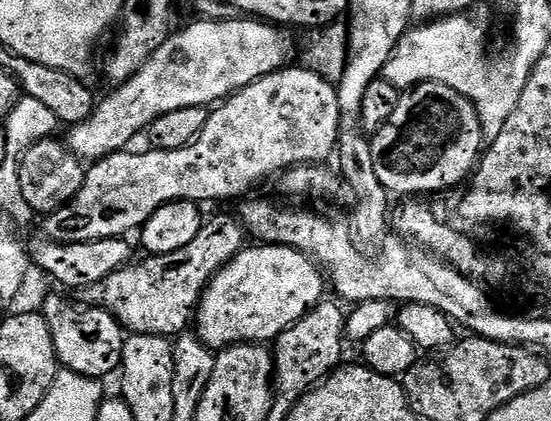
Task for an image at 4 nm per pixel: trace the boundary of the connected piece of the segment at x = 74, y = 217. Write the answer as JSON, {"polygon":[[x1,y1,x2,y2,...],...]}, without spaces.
{"polygon":[[293,65,285,66,283,69,279,71,275,71,274,73,270,73,266,77,262,77,258,81,254,81,251,85,249,85,249,87,242,88,241,91,236,92,235,95,229,95,227,99,223,100,223,102,221,102,219,106,217,106,215,110,213,110,211,114,209,114,208,120,206,121,206,129,202,129,202,133,199,135,199,137,197,137,195,141,193,141,188,147,183,147,182,149,174,149,173,151,153,151,151,149,148,149,148,150,144,150,145,152,144,151,138,152,137,155,131,155,130,153,131,150,125,149,123,151,116,152,116,154,114,155,108,155,104,159,95,160,95,162,93,162,91,166,87,168,84,177,84,184,82,185,82,189,78,189,78,193,76,194,76,196,74,196,74,198,70,200,70,202,67,203,66,206,59,207,58,210,51,212,51,214,49,214,47,218,45,218,48,220,46,220,44,223,43,234,47,236,47,238,53,239,55,243,77,243,78,241,94,241,95,239,115,239,117,237,124,237,129,234,127,231,133,230,132,232,135,232,137,229,143,227,145,221,147,221,149,217,151,217,152,214,155,213,155,211,157,211,159,207,161,207,162,205,166,205,167,203,185,202,185,203,194,203,197,205,205,205,204,203,212,203,215,201,215,199,232,199,235,197,235,195,241,194,240,196,243,196,245,193,248,193,248,192,243,193,243,191,250,190,252,187,252,183,260,183,263,181,263,179,270,178,271,175,273,175,273,177,279,176,281,173,287,171,289,167,320,165,323,164,325,161,328,161,328,158,330,158,331,155,333,158,334,152,337,150,338,144,340,142,340,106,338,105,338,93,336,92,336,87,334,86,333,80,324,79,316,71,311,70,303,65,297,65,297,67,292,67,292,66]]}

